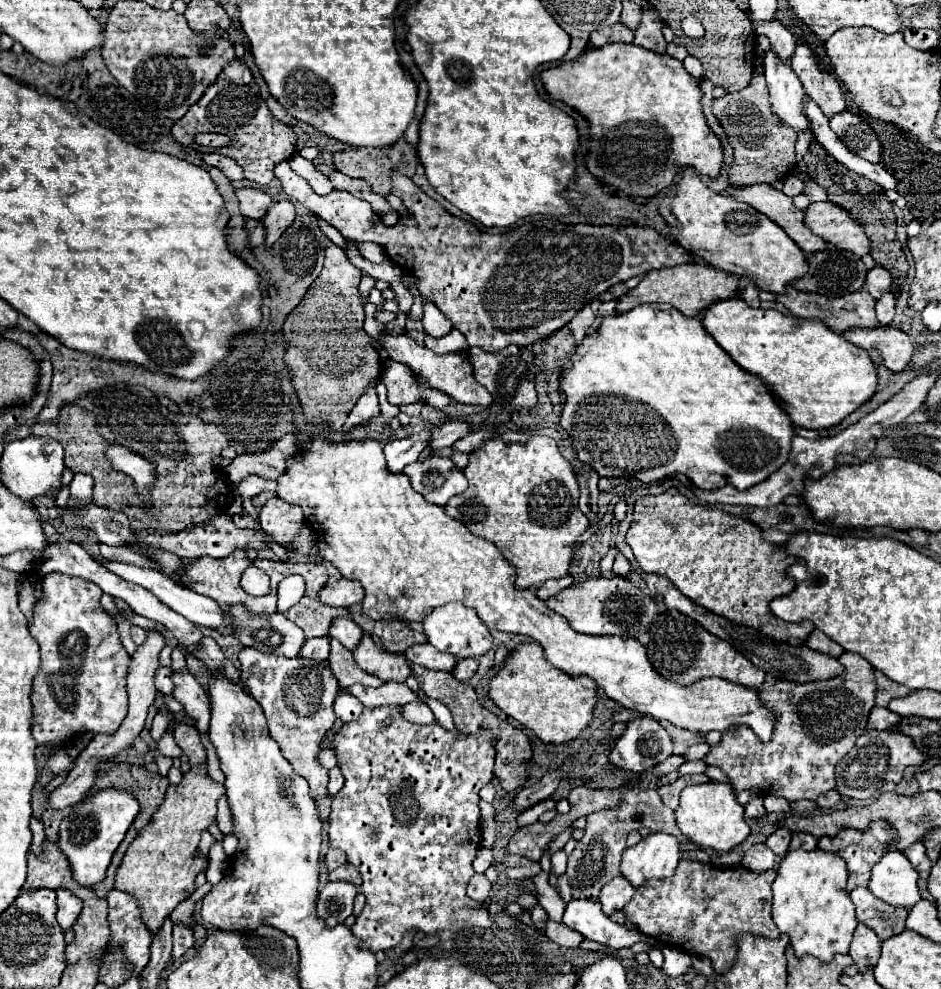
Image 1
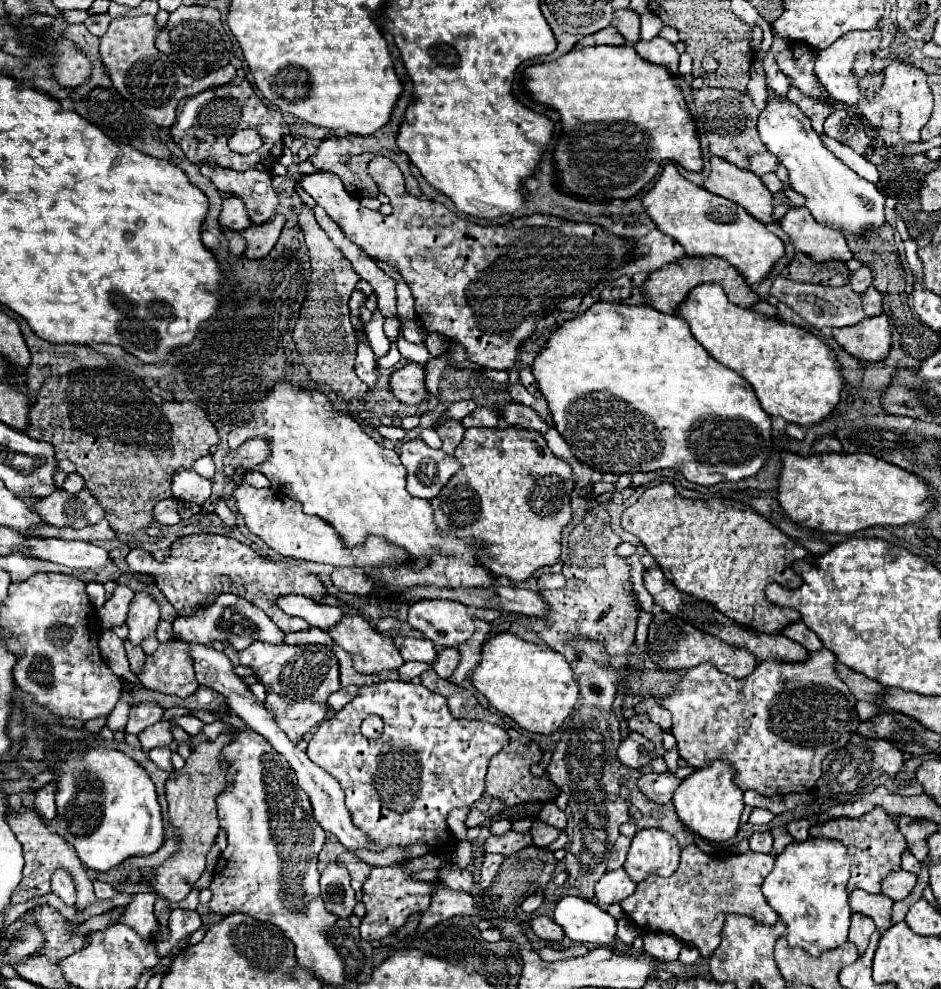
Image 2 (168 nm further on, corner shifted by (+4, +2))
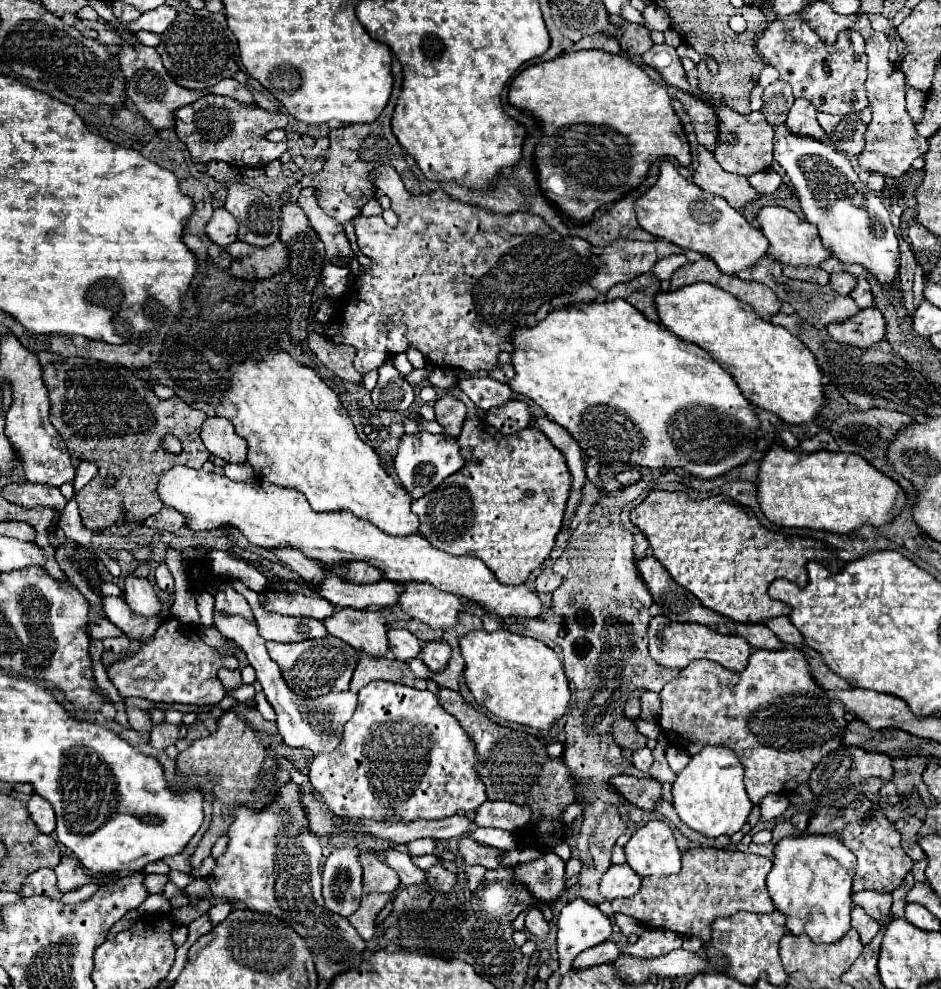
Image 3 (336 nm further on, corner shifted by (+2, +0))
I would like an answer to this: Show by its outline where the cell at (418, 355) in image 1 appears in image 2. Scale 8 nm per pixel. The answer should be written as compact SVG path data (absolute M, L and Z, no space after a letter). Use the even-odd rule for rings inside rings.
M511 402L503 408L503 420L511 426L537 430L541 434L545 434L549 430L549 424L545 422L545 418L541 418L533 408L523 406L523 404L515 404L515 402Z

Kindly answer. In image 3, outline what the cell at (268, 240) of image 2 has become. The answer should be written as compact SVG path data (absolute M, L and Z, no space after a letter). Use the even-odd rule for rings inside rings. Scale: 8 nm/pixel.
M277 238L273 244L261 248L261 246L251 246L247 242L233 242L225 248L231 256L231 276L237 278L269 278L281 268L287 266L289 250L287 244Z

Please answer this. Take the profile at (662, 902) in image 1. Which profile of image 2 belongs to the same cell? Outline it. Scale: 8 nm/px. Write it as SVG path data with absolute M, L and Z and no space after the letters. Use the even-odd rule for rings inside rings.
M695 844L681 850L681 864L669 878L651 876L637 884L635 894L621 902L623 912L643 930L671 932L675 938L699 948L701 956L711 956L721 944L721 928L727 914L751 916L763 924L775 924L777 912L767 904L761 884L773 870L773 856L747 850L727 858L701 852Z

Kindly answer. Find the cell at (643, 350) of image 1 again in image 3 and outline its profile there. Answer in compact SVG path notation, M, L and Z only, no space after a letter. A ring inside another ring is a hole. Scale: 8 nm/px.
M621 298L601 304L585 304L581 308L561 308L549 312L547 318L541 320L535 328L517 330L511 342L515 346L513 352L515 378L509 382L511 388L519 394L525 394L527 398L533 398L545 410L549 420L563 426L575 438L585 456L599 458L599 462L605 466L645 466L645 468L667 468L667 470L681 468L687 474L693 474L697 480L713 480L745 464L755 452L755 440L757 440L755 432L759 428L755 406L749 404L749 400L737 388L733 376L727 370L723 370L723 366L717 366L717 362L703 348L671 334L671 330L667 330L663 324L645 318L637 308L633 308L629 302Z

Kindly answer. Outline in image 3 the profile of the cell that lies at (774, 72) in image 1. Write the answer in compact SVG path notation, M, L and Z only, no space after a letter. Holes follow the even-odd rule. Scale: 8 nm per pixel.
M785 124L773 126L773 130L773 156L789 176L801 202L801 210L807 220L819 228L825 246L835 258L847 264L857 262L875 274L881 284L891 284L899 268L899 246L883 200L859 180L843 152L833 150L817 138L793 134Z

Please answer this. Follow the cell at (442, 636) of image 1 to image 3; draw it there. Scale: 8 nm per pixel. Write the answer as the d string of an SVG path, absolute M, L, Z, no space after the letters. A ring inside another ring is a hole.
M411 582L405 584L401 608L415 620L421 620L431 630L451 630L459 624L461 600L455 594L441 592L435 586Z

